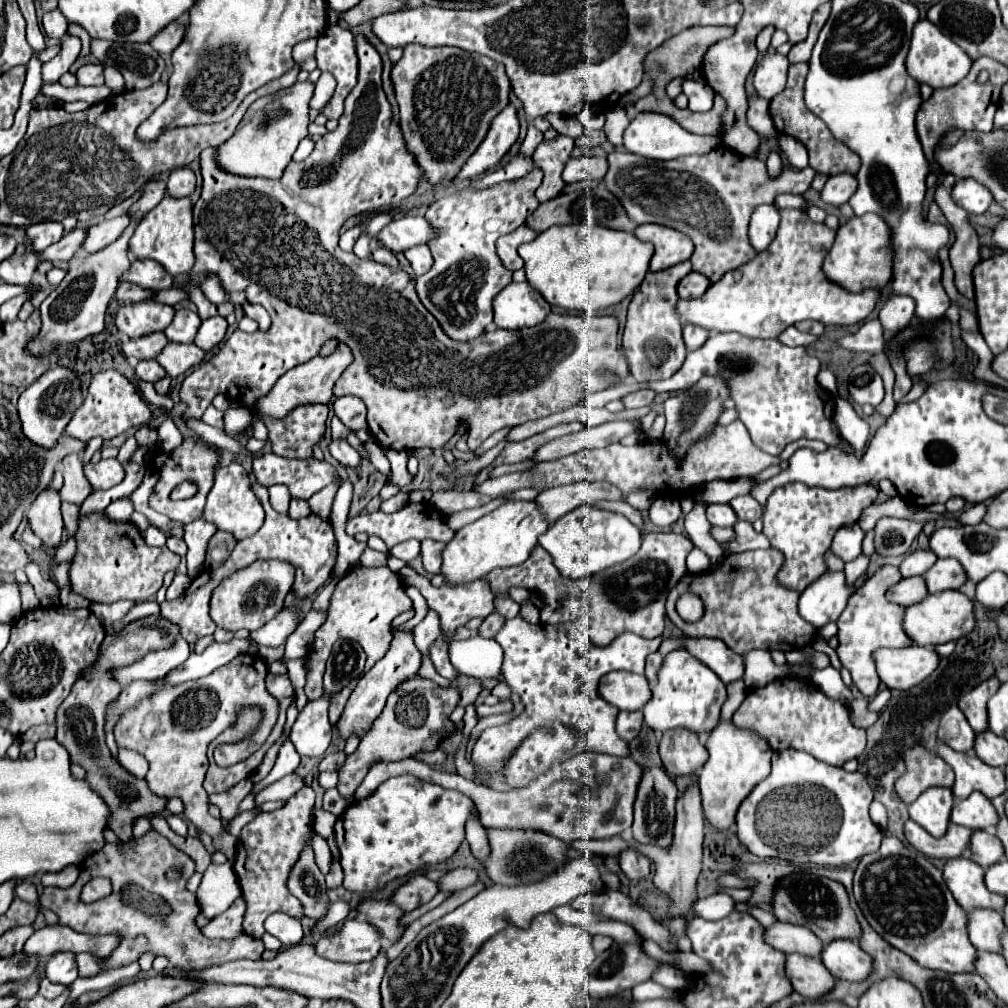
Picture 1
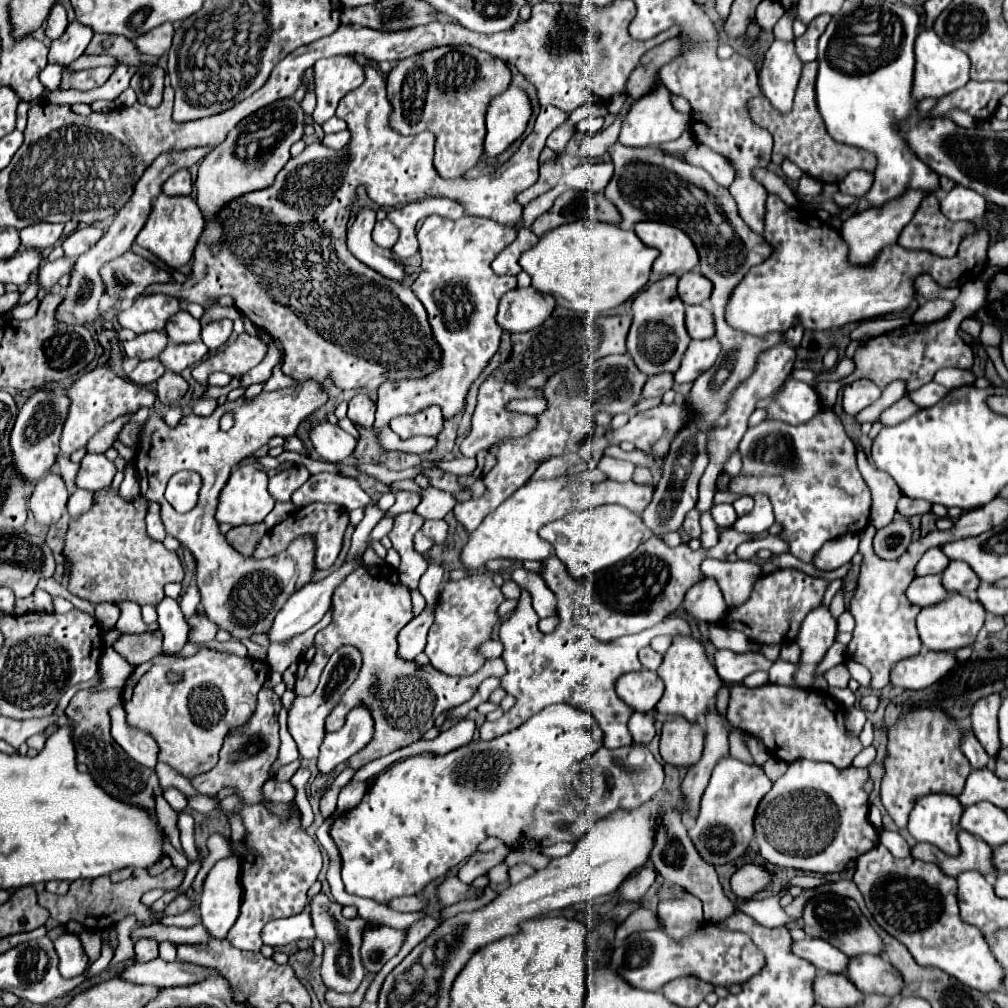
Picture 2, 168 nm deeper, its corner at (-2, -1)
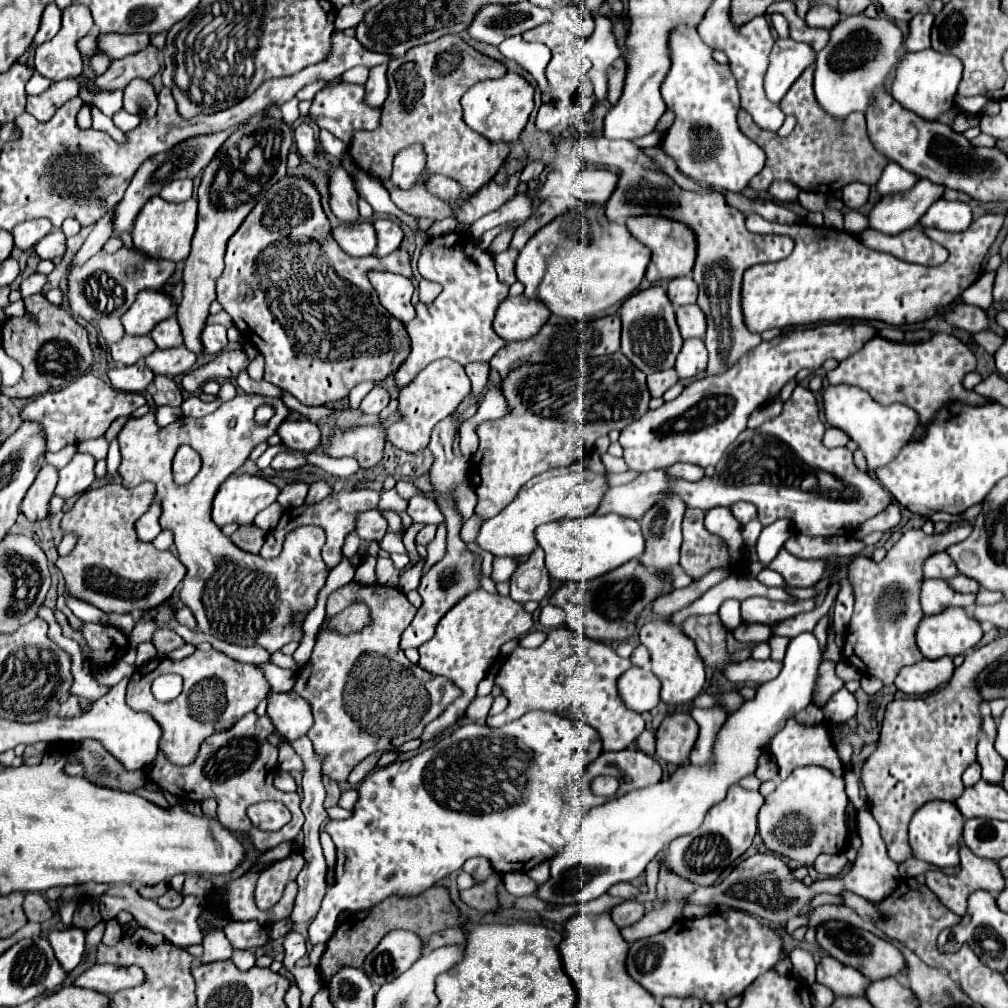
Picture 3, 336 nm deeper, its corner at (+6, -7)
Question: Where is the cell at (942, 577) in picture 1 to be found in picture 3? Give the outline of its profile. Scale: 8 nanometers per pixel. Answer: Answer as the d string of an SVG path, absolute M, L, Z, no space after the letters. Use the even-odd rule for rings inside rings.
M957 573L955 577L949 579L949 587L959 591L959 593L977 593L979 591L979 583L965 577L965 575L961 575L961 573Z

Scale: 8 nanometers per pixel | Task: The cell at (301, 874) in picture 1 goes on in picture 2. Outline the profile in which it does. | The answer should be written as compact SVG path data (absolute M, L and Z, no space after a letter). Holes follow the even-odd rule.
M319 893L311 901L311 917L313 917L313 927L317 931L317 937L325 943L325 953L323 953L323 965L321 965L321 977L323 983L337 991L337 993L353 993L361 985L365 977L365 969L361 965L361 933L365 929L365 919L359 917L359 921L349 921L343 919L341 915L341 905L335 901L329 901L323 893Z

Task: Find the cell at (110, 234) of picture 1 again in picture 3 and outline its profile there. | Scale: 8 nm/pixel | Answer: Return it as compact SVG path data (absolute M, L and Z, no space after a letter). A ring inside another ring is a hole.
M59 229L51 231L45 239L41 239L33 251L41 257L41 259L53 259L53 257L63 257L65 251L67 251L67 245L65 245L65 237Z

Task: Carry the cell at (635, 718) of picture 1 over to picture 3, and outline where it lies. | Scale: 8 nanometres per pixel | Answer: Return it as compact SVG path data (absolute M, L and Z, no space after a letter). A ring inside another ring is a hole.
M643 731L639 737L637 737L637 745L643 753L647 755L653 755L655 753L655 735L649 733L649 731Z

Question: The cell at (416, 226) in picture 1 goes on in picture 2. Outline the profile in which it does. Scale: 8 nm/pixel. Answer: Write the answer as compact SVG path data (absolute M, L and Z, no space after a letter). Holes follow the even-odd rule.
M383 219L383 221L377 221L377 223L375 223L375 229L373 229L373 241L375 241L379 247L389 249L389 247L397 241L397 237L399 237L397 227L395 227L389 219Z

